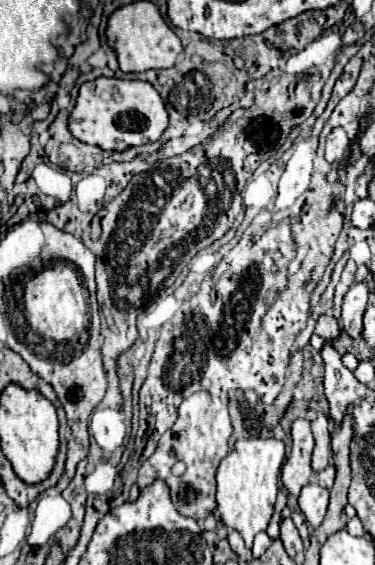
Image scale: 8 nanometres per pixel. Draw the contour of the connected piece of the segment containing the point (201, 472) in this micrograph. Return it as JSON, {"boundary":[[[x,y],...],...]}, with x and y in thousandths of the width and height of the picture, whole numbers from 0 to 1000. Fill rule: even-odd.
{"boundary":[[[528,692],[496,703],[475,720],[469,749],[427,773],[405,809],[395,809],[368,830],[368,862],[384,865],[400,855],[411,855],[411,848],[437,848],[453,858],[453,873],[469,901],[496,915],[539,922],[555,908],[576,904],[571,841],[587,812],[597,812],[608,802],[613,770],[619,770],[619,752],[613,752],[608,720],[587,706],[571,706],[555,692]],[[453,795],[464,795],[464,805],[453,802]],[[469,812],[496,819],[496,837],[480,844],[459,841],[459,819]]]}

